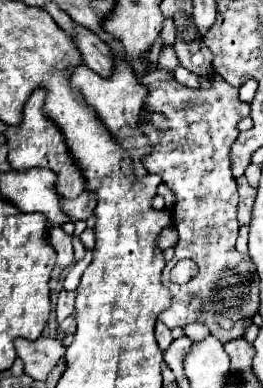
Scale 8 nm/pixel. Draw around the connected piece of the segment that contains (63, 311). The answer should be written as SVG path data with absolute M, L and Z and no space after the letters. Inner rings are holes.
M63 289L57 297L57 307L55 307L57 323L63 323L63 319L73 315L73 311L75 311L75 291L65 291Z

